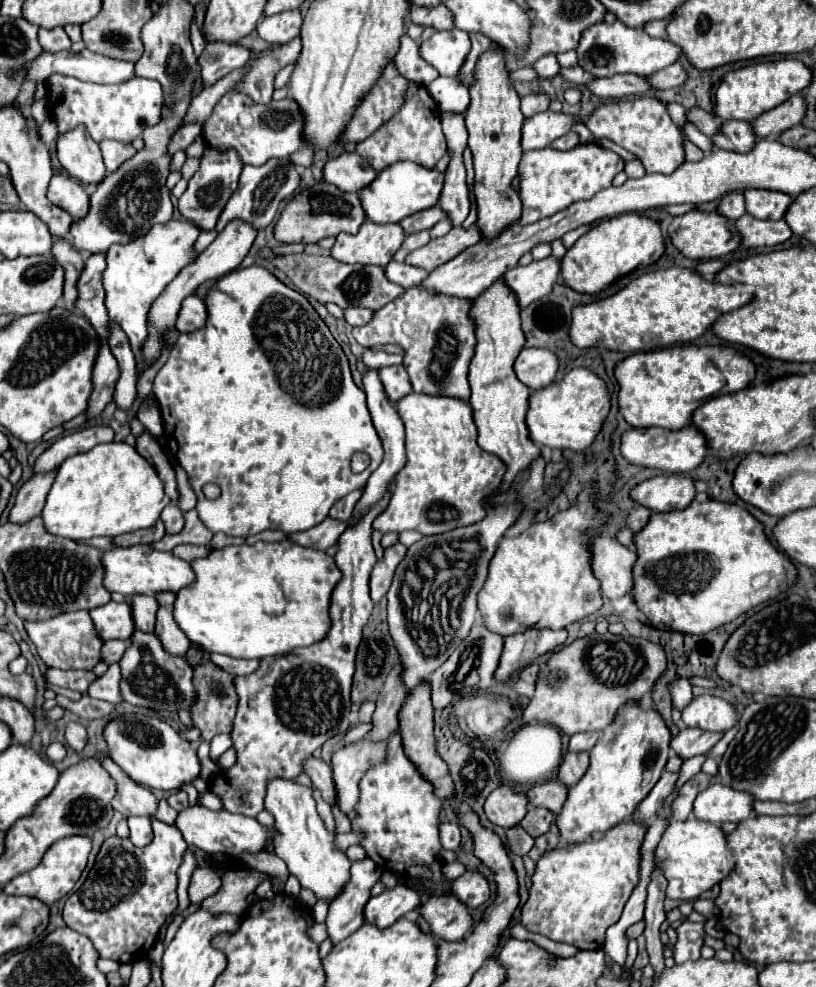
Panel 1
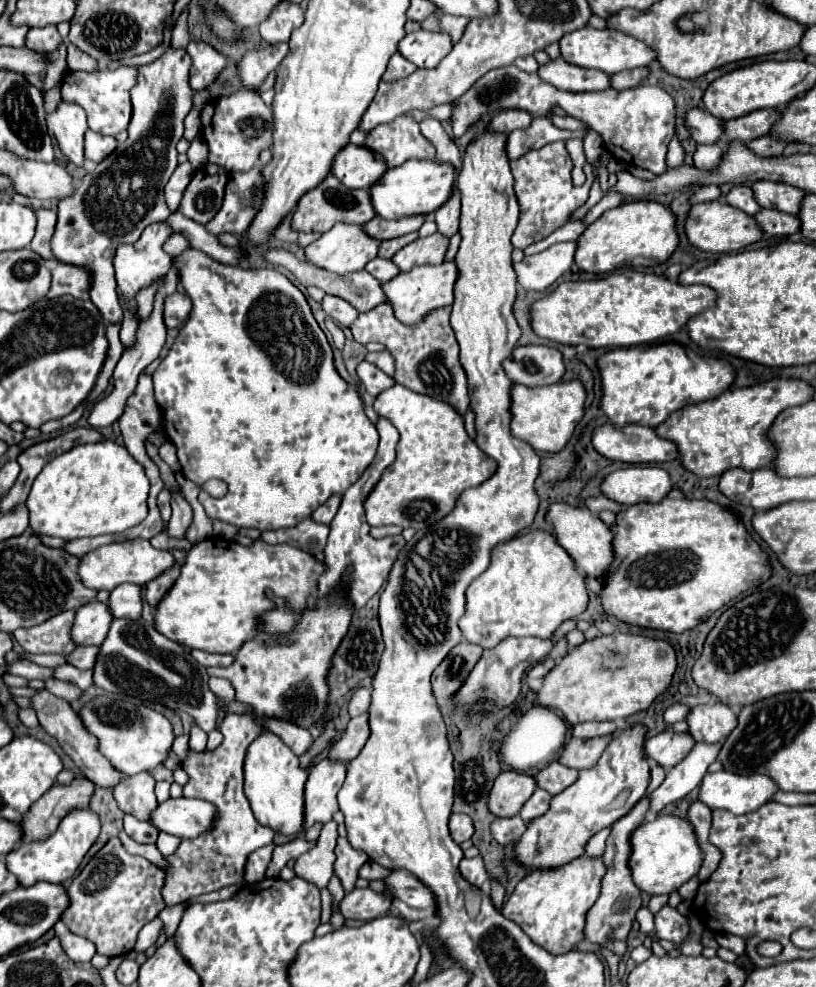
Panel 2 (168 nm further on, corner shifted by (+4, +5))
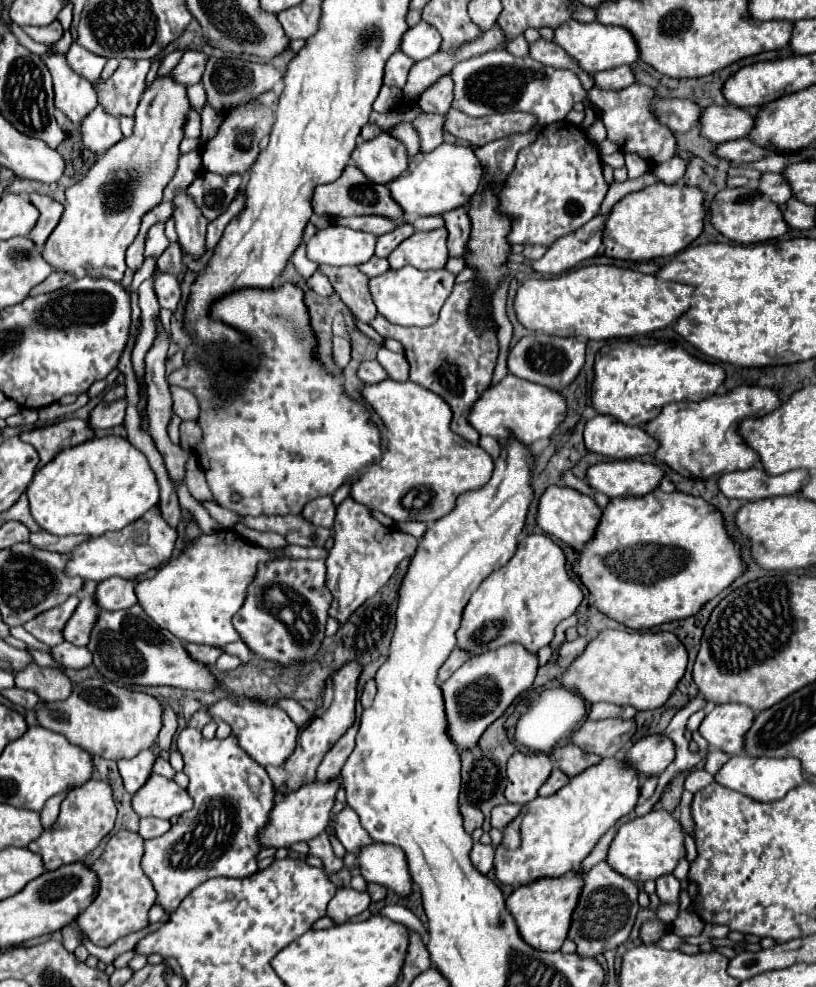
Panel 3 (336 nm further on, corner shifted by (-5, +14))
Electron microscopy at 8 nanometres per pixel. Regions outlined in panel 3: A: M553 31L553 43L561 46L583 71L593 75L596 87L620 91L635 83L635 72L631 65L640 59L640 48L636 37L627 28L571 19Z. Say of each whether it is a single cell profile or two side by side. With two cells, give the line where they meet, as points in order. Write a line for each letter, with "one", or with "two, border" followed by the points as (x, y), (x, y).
A: two, border (630, 65), (610, 67), (606, 70), (597, 71), (593, 75)

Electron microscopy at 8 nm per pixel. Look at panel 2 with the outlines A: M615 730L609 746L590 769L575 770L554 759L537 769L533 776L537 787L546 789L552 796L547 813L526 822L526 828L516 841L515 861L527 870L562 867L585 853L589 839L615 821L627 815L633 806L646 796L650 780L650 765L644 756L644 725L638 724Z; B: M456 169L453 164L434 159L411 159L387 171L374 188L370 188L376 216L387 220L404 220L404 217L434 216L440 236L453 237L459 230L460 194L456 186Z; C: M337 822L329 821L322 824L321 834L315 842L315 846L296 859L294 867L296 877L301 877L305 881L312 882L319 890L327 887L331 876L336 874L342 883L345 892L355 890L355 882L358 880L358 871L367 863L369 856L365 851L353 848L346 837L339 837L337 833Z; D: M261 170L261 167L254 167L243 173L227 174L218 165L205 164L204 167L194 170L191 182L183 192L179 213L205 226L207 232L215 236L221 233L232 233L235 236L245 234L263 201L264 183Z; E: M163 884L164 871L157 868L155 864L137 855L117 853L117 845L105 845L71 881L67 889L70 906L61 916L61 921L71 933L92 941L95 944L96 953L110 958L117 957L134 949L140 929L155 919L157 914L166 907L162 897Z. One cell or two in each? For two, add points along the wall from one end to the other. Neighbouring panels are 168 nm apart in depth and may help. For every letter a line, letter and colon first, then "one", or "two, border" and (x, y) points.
A: two, border (578, 770), (574, 781), (552, 796)
B: two, border (454, 187), (450, 197), (432, 214)
C: two, border (338, 836), (334, 847), (334, 873)
D: two, border (230, 174), (223, 190), (221, 206), (203, 225)
E: one

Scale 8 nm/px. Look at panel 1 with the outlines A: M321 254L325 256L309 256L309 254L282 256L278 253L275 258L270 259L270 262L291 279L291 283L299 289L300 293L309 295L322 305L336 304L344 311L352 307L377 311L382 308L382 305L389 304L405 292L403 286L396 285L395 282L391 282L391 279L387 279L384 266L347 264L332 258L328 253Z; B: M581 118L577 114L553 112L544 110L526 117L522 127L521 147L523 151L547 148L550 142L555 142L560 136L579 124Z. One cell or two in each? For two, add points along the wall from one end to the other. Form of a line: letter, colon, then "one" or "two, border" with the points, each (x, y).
A: one
B: one

